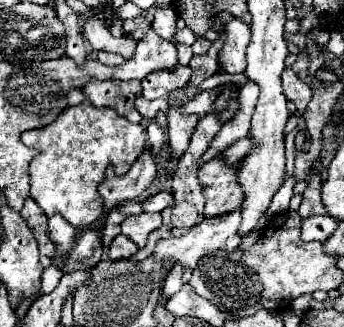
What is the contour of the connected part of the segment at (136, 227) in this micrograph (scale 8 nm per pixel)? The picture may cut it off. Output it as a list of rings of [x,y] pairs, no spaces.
[[[141,213],[135,217],[127,217],[121,229],[123,229],[123,235],[129,237],[137,247],[143,247],[147,241],[147,235],[155,231],[159,225],[161,225],[161,213]]]

